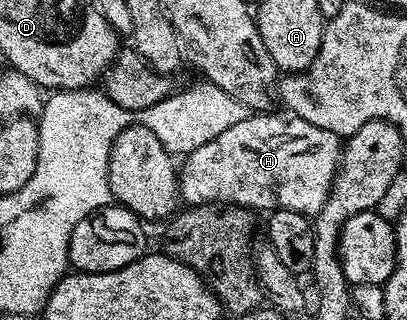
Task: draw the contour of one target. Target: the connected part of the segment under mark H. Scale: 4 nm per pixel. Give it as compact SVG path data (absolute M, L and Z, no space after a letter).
M254 112L185 155L178 188L187 207L235 204L251 211L295 210L313 216L324 208L340 157L339 135L285 113Z

